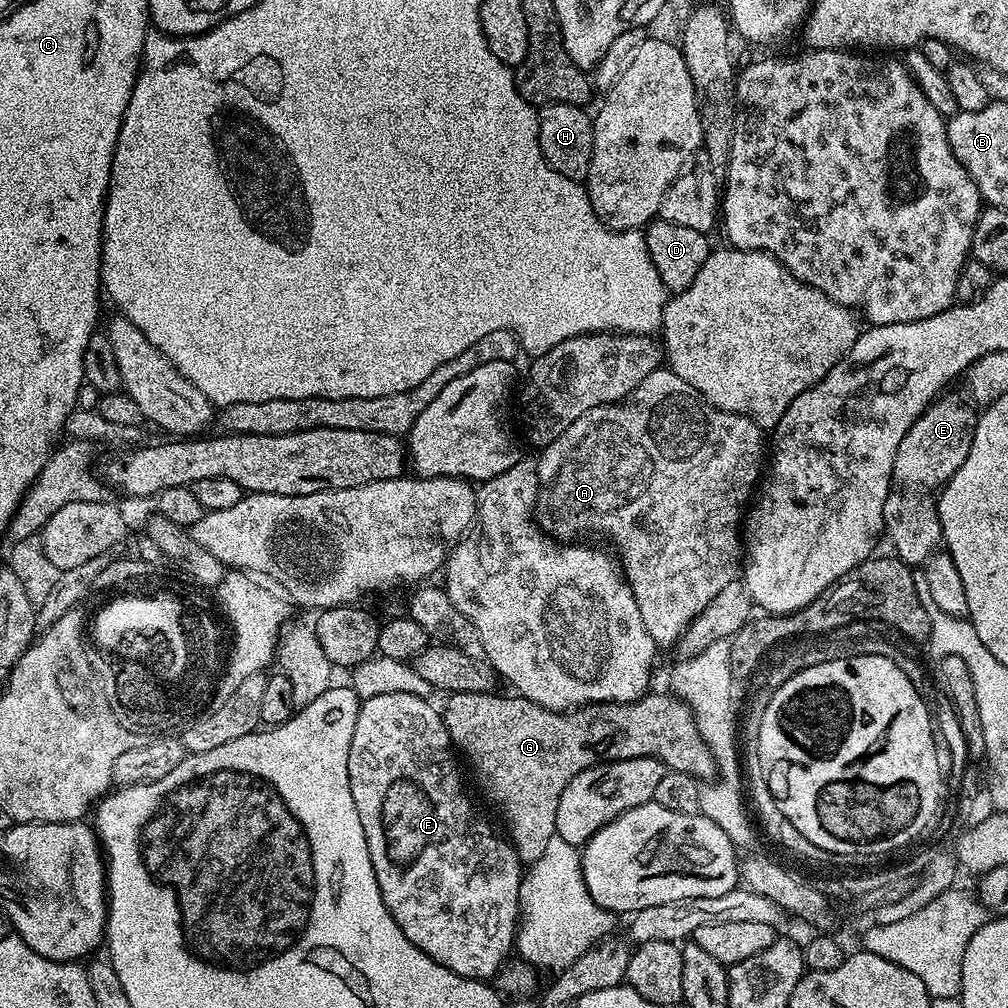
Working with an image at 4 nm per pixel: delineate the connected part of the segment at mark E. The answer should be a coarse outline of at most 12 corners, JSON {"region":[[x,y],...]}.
{"region":[[940,398],[906,430],[892,478],[939,489],[966,462],[977,413]]}

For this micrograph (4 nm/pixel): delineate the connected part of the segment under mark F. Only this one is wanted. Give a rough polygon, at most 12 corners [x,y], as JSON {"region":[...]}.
{"region":[[431,699],[363,701],[350,794],[386,910],[487,981],[522,865]]}

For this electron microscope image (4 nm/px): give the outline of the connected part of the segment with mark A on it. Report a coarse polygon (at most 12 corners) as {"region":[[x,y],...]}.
{"region":[[671,368],[539,456],[656,645],[741,575],[765,433]]}

